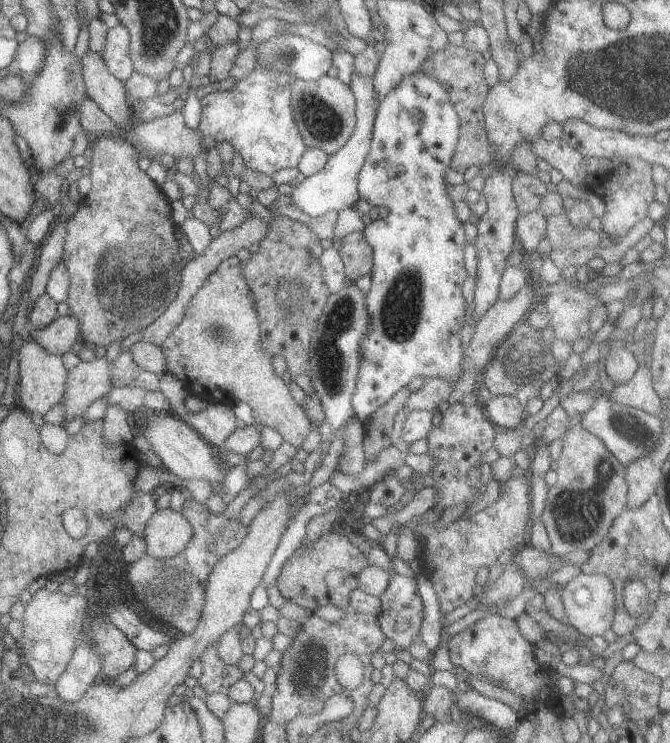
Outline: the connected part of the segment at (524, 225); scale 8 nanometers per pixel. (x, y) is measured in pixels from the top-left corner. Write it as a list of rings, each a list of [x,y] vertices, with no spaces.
[[[539,210],[517,216],[515,221],[516,247],[526,255],[535,250],[537,243],[544,237],[546,218]]]

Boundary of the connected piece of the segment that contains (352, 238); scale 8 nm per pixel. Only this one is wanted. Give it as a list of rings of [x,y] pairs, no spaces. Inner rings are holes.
[[[362,231],[342,236],[339,254],[344,266],[344,276],[351,282],[369,274],[372,265],[371,247],[365,242]]]

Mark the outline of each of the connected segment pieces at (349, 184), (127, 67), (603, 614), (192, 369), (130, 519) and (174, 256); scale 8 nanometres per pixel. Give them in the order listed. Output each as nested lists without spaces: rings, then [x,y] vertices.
[[[354,74],[348,84],[354,98],[355,124],[352,133],[345,144],[328,155],[325,164],[311,176],[299,178],[292,184],[292,194],[289,194],[289,205],[310,217],[322,215],[327,211],[340,211],[351,207],[358,200],[356,178],[369,150],[371,129],[378,102],[374,97],[372,77]]]
[[[123,25],[107,29],[100,55],[111,76],[124,81],[134,70],[128,55],[129,33]]]
[[[576,572],[574,577],[562,586],[560,601],[565,622],[575,628],[579,634],[585,637],[601,637],[603,632],[610,628],[615,612],[614,591],[611,582],[604,575],[585,575]]]
[[[235,255],[222,260],[193,293],[183,318],[159,346],[165,372],[183,382],[184,392],[200,393],[208,403],[230,406],[232,402],[243,401],[250,406],[253,423],[271,427],[286,443],[299,449],[312,430],[311,422],[271,366],[272,357],[259,344],[254,302],[238,264]]]
[[[133,490],[129,500],[112,514],[115,528],[123,527],[132,536],[142,537],[145,523],[156,511],[154,505],[155,494]]]
[[[103,135],[90,140],[89,147],[91,150],[91,160],[87,164],[88,176],[91,182],[87,194],[78,202],[75,214],[72,214],[64,226],[64,239],[62,244],[62,259],[66,268],[69,288],[64,302],[69,308],[69,314],[77,319],[79,327],[79,338],[81,343],[93,343],[95,346],[104,345],[105,347],[114,342],[120,342],[129,334],[142,331],[148,324],[151,324],[163,311],[166,306],[173,300],[179,288],[179,275],[182,269],[182,263],[186,256],[182,254],[178,242],[175,238],[175,224],[172,221],[170,201],[161,192],[147,175],[148,172],[140,171],[137,168],[138,154],[127,141],[121,137],[113,135]]]

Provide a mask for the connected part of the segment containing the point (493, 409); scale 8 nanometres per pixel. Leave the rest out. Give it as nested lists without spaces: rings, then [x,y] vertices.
[[[497,395],[490,397],[482,405],[489,422],[497,428],[515,429],[522,425],[526,416],[524,406],[519,404],[515,396]]]

